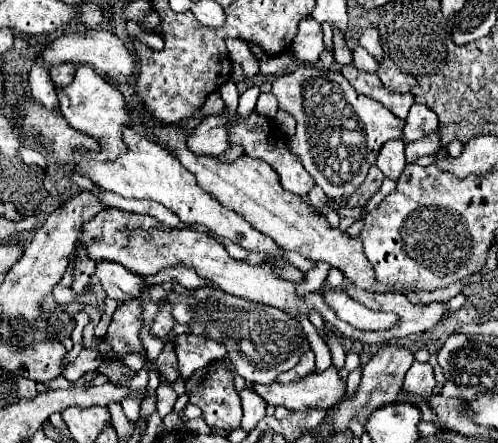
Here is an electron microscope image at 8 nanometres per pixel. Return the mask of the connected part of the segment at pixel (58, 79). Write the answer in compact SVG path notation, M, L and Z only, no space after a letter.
M60 63L60 67L52 67L50 77L56 87L66 87L74 81L74 67L72 63Z

